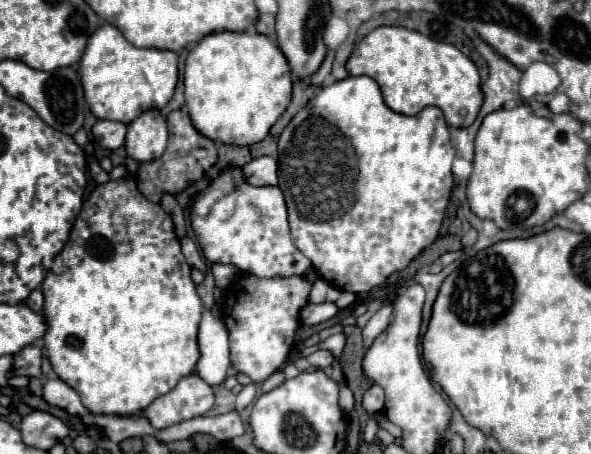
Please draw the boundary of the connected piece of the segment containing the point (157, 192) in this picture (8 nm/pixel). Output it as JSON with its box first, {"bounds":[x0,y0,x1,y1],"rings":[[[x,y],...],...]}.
{"bounds":[137,109,217,203],"rings":[[[179,109],[167,115],[167,127],[169,127],[169,143],[163,153],[163,157],[151,161],[151,163],[141,163],[137,171],[137,187],[139,191],[149,199],[159,203],[165,193],[169,195],[179,195],[185,191],[191,183],[199,181],[205,171],[209,171],[215,161],[217,161],[217,147],[215,141],[203,137],[191,123],[187,109]]]}

